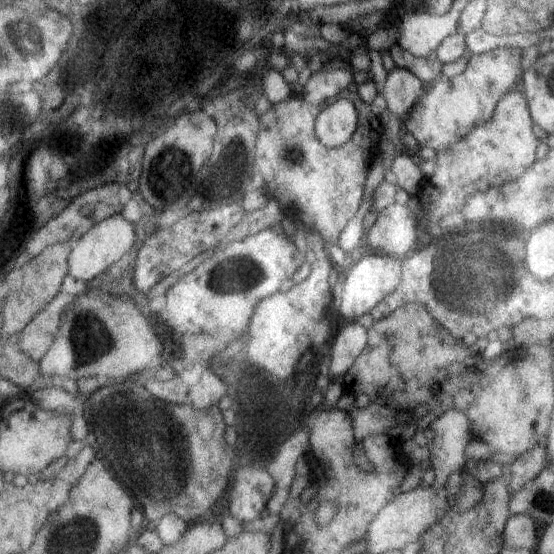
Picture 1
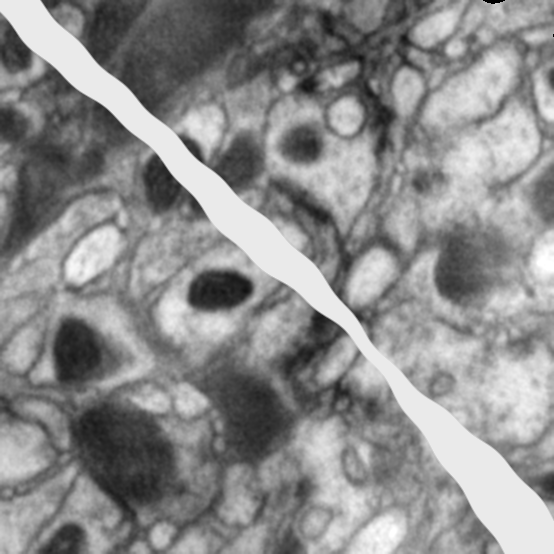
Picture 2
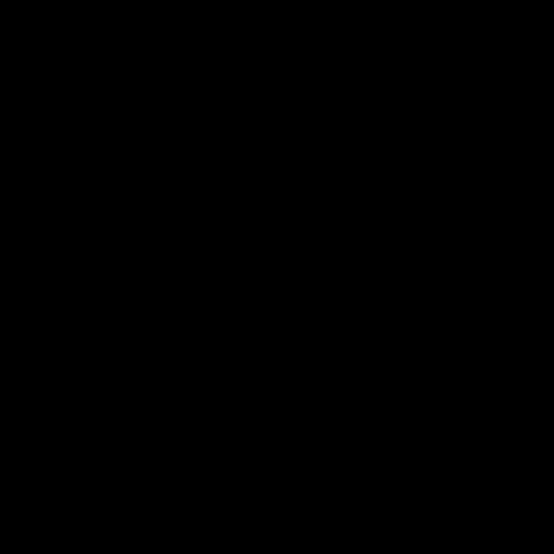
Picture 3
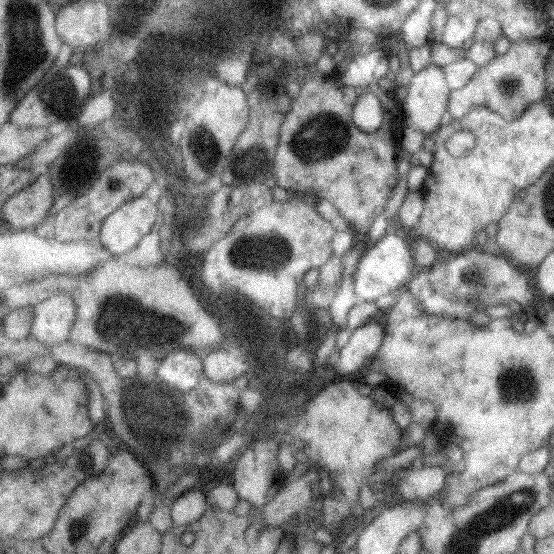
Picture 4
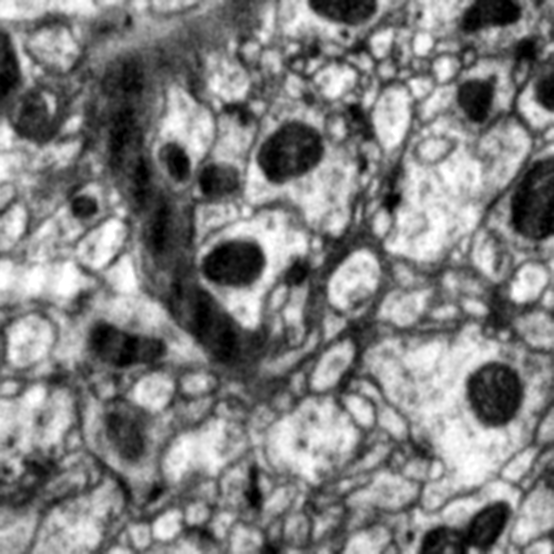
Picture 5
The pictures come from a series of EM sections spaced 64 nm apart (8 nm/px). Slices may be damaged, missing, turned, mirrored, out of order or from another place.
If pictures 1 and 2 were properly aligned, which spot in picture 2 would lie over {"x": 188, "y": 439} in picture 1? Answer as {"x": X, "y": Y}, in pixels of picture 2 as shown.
{"x": 177, "y": 449}

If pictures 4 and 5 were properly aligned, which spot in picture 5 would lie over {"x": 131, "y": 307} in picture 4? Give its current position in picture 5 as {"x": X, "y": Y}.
{"x": 106, "y": 327}

